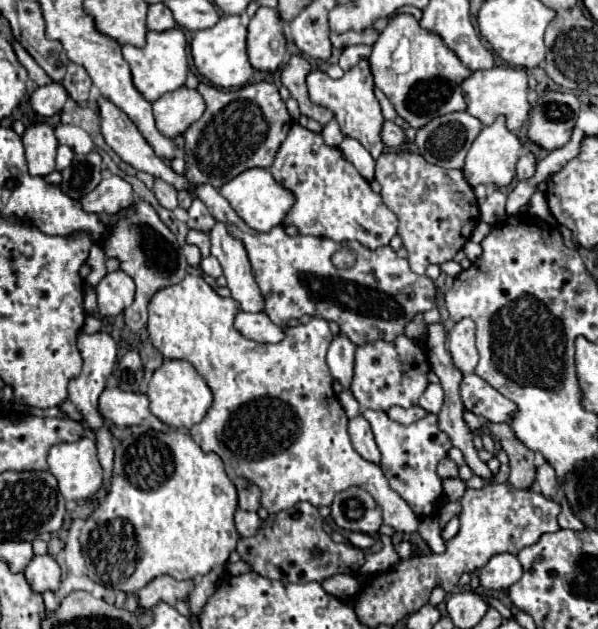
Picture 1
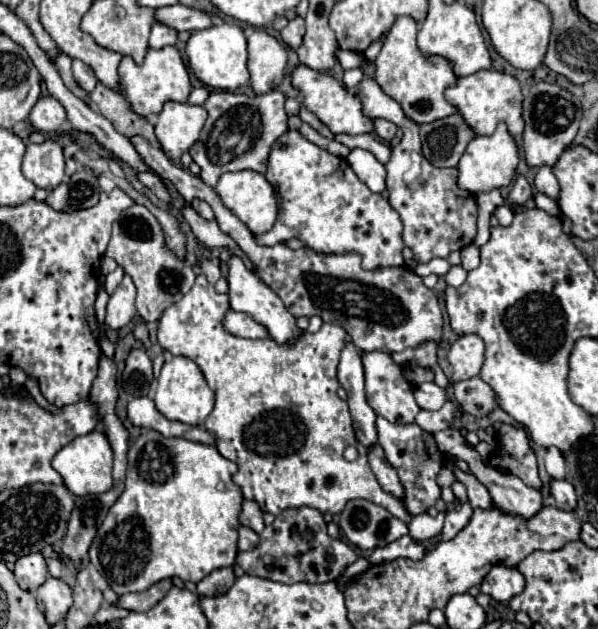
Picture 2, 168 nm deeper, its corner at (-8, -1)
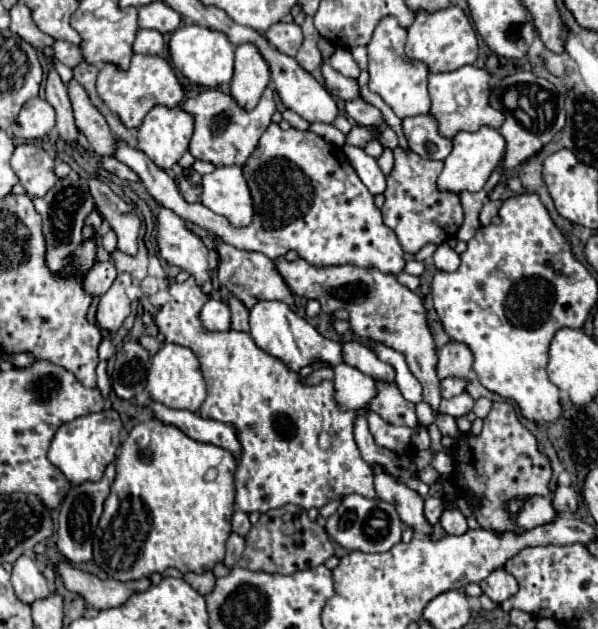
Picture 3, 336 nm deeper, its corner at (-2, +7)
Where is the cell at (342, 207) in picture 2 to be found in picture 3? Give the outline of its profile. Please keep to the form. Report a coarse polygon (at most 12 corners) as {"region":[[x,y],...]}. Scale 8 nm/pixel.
{"region":[[271,123],[243,165],[247,227],[187,203],[147,155],[157,203],[237,249],[401,273],[405,251],[343,151]]}

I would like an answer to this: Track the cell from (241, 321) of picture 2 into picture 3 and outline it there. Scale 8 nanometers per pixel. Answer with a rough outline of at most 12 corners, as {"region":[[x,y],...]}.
{"region":[[207,299],[199,319],[207,331],[229,331],[229,307]]}

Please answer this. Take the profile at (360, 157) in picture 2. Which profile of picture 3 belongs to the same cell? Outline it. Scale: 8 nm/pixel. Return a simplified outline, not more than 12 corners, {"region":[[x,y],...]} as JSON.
{"region":[[345,145],[343,153],[373,195],[385,191],[385,175],[363,149]]}

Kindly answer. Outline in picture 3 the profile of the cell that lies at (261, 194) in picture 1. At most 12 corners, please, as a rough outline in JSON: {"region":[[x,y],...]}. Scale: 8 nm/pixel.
{"region":[[237,165],[203,175],[201,203],[235,227],[253,201]]}

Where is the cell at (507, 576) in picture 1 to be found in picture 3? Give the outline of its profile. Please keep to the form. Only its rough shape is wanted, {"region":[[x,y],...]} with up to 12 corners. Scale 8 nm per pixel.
{"region":[[495,569],[483,583],[483,593],[495,603],[517,593],[515,577]]}

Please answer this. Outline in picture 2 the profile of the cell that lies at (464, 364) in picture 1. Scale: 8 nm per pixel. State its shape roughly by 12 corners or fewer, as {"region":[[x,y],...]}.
{"region":[[461,335],[447,355],[453,381],[479,375],[485,343],[479,335]]}

